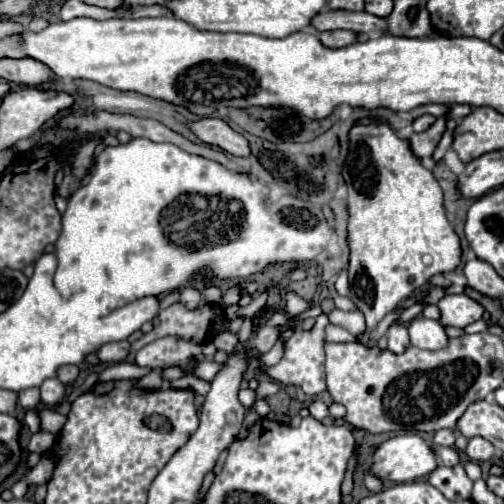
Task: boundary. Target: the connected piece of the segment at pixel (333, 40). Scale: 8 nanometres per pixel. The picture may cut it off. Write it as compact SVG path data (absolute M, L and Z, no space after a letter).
M338 30L338 32L320 32L318 34L320 42L328 48L342 48L348 46L352 42L356 42L356 32L346 32L346 30Z

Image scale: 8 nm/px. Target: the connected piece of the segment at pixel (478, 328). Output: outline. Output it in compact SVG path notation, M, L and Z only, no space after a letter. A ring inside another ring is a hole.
M478 320L478 322L474 322L474 324L470 324L470 326L464 328L466 334L474 334L474 332L490 332L500 335L500 331L502 331L502 327L493 324L486 324L484 320Z

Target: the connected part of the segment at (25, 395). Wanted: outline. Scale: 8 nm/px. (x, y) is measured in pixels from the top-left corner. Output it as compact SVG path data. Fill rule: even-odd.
M28 388L28 390L22 390L22 392L18 394L18 402L20 402L26 410L36 408L36 406L40 404L40 392L38 392L38 388Z

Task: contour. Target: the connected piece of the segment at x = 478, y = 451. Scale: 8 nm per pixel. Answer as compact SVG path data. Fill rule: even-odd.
M472 438L468 440L468 448L466 448L466 454L470 460L474 462L484 462L484 460L490 460L494 456L494 446L484 440L484 438Z

